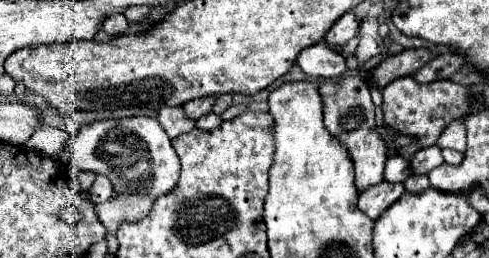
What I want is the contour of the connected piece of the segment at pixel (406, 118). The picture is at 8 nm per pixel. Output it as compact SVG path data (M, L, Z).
M405 75L405 77L393 79L389 85L385 85L383 87L383 107L381 107L385 123L403 135L417 137L417 141L419 141L417 147L403 147L399 153L405 159L411 159L413 157L411 153L415 153L417 149L435 145L435 141L439 139L443 129L451 121L461 119L469 111L467 97L469 97L467 87L453 83L453 81L435 81L435 83L421 85L411 75Z

